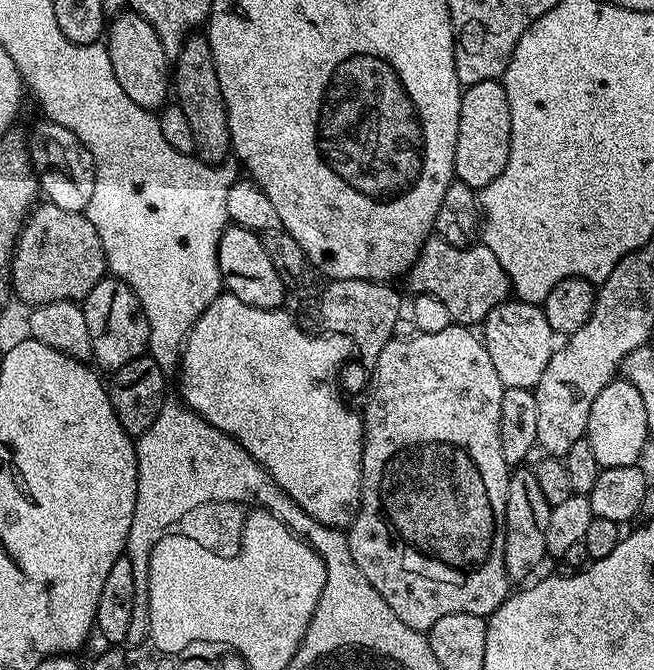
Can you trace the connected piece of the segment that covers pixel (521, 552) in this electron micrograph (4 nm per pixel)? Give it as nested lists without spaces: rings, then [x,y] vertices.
[[[520,466],[508,477],[506,490],[506,574],[509,581],[527,581],[532,571],[548,556],[546,526],[550,526],[552,505],[546,502],[535,471]]]

